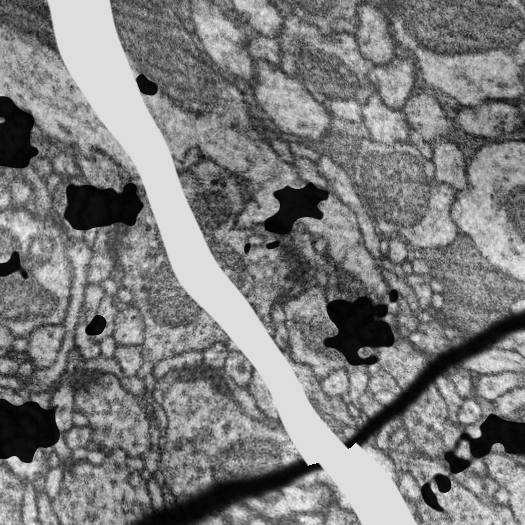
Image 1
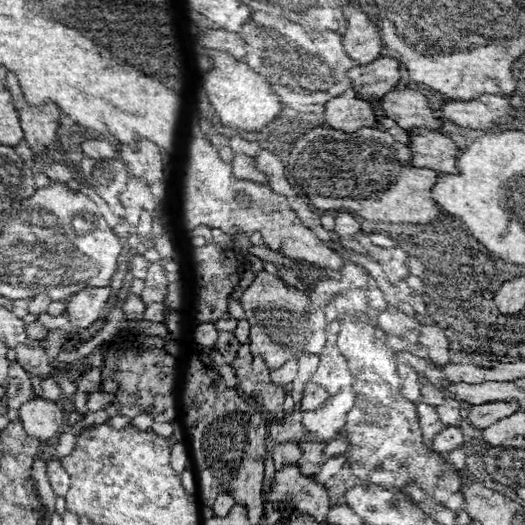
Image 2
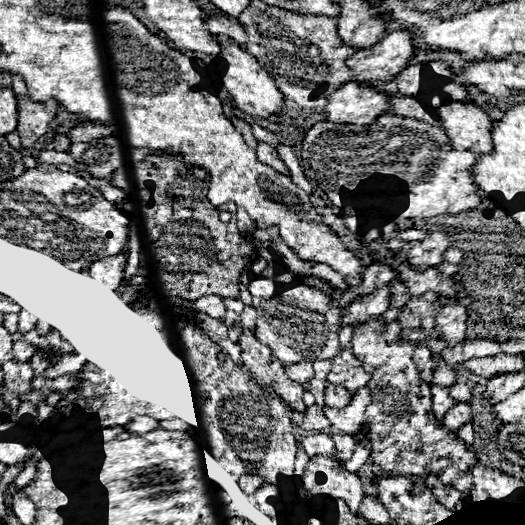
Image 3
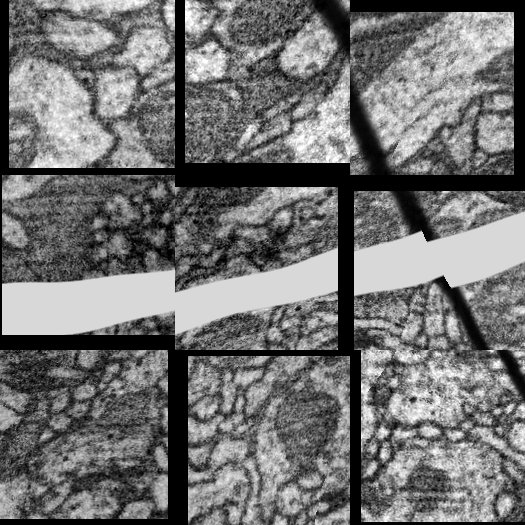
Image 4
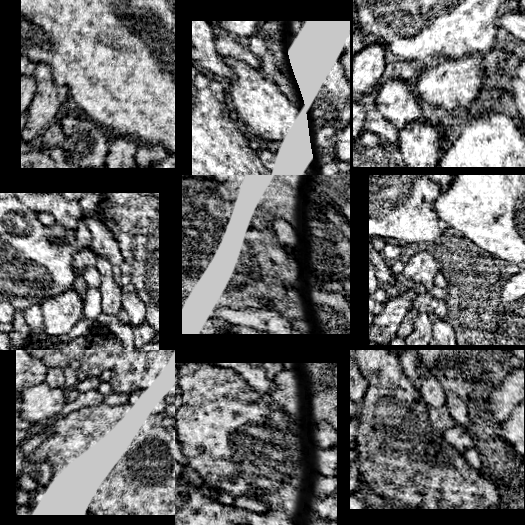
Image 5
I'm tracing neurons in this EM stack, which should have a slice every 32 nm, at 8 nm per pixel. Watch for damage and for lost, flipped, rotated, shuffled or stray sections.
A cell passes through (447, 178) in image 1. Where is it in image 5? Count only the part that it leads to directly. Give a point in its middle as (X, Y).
(422, 149)

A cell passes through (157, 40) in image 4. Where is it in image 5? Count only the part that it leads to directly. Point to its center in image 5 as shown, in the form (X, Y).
(393, 98)

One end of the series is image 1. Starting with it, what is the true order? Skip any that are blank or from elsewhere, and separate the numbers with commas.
1, 2, 3, 4, 5

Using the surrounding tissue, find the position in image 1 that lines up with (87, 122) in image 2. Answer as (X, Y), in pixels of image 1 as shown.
(55, 135)

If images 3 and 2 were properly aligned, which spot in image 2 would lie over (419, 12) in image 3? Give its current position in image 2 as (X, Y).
(402, 45)

